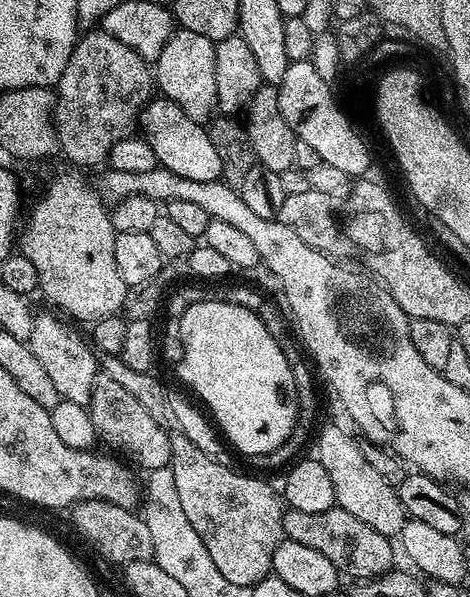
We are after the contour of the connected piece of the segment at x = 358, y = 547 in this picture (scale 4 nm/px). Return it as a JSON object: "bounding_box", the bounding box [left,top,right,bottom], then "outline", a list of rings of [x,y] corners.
{"bounding_box":[283,506,396,580],"outline":[[[340,506],[329,512],[297,512],[290,508],[283,511],[283,533],[286,541],[305,544],[305,548],[314,548],[321,556],[329,559],[339,569],[340,575],[351,577],[351,580],[377,578],[386,574],[396,565],[395,550],[392,539],[373,532],[369,524],[357,520],[357,516],[345,512]]]}

